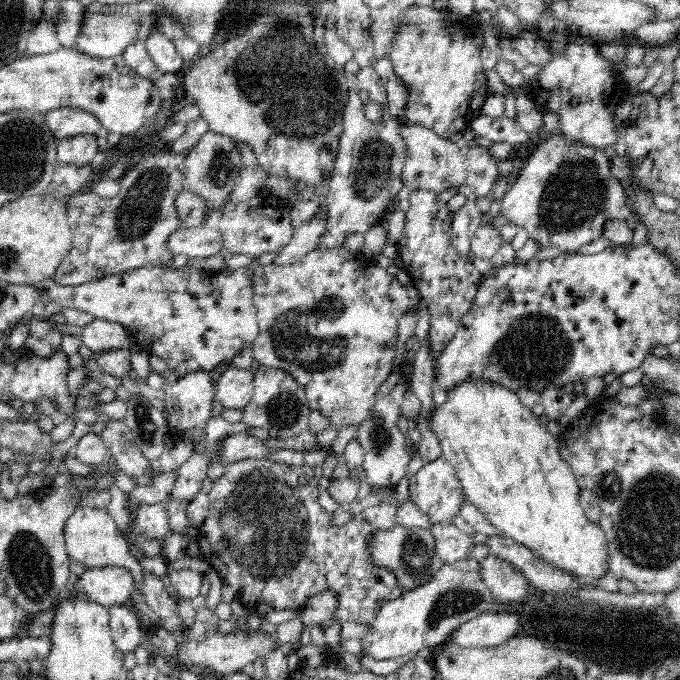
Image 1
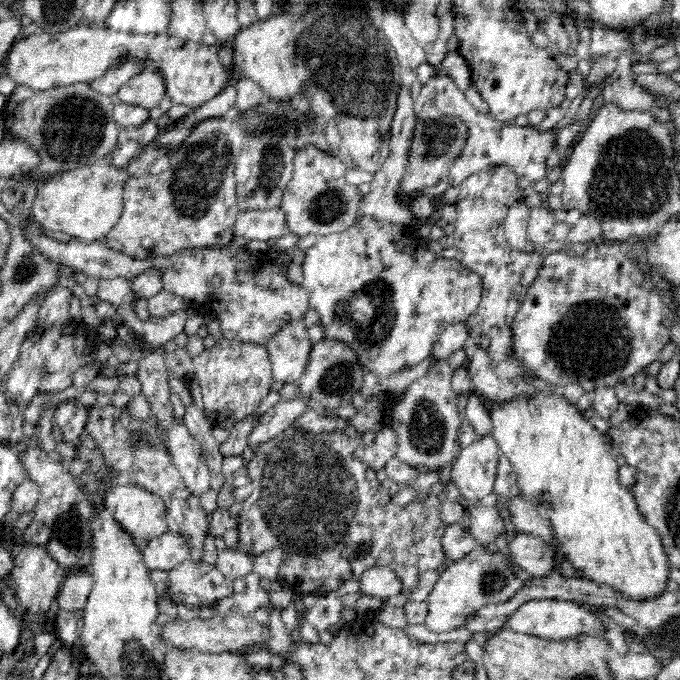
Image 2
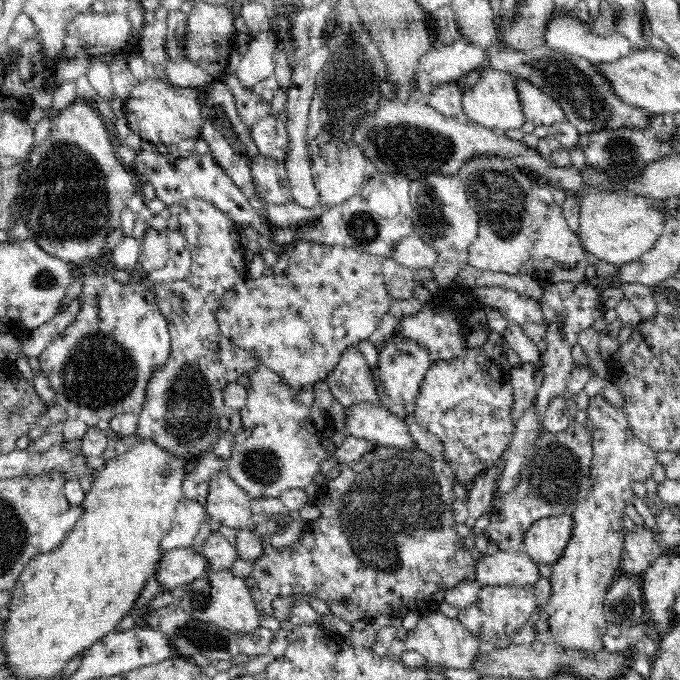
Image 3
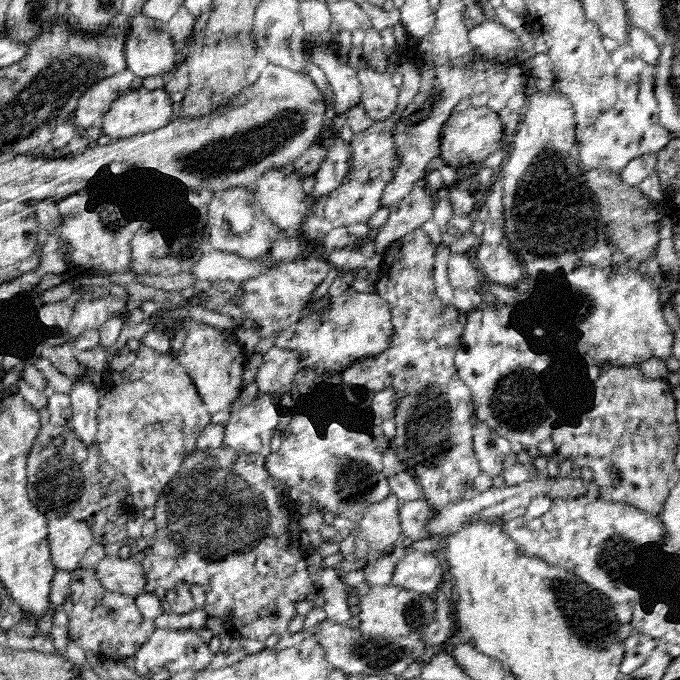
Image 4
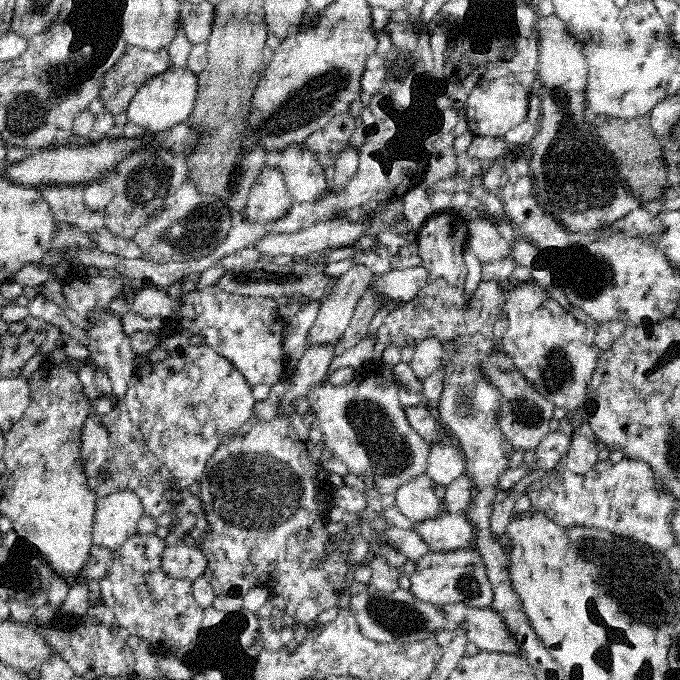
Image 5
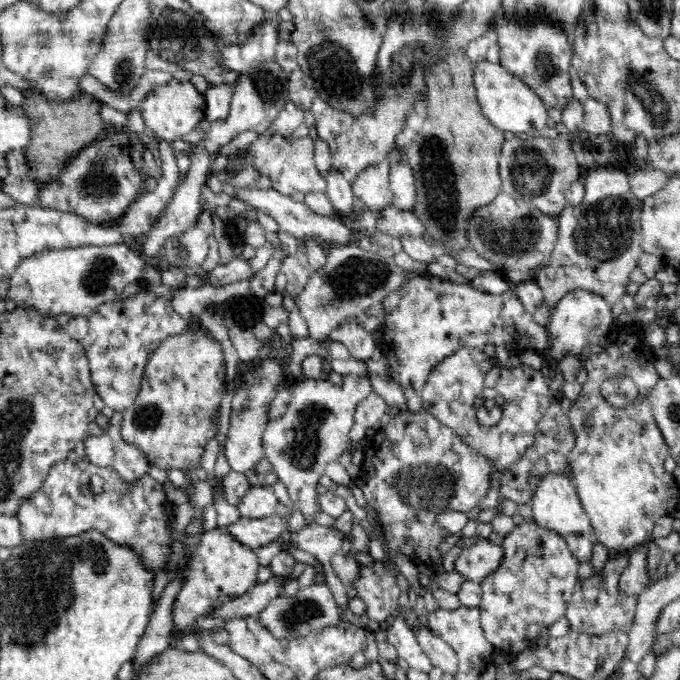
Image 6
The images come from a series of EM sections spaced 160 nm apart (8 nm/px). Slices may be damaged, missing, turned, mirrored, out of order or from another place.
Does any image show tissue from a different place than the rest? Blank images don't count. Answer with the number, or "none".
none

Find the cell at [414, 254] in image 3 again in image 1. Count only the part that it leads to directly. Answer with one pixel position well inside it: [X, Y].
[200, 242]

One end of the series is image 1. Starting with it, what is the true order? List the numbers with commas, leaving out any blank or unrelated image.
1, 2, 3, 4, 5, 6

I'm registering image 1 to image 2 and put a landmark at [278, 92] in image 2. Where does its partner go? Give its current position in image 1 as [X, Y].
[221, 113]

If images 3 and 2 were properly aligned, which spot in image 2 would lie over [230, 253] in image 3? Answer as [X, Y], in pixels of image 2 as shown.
[467, 227]

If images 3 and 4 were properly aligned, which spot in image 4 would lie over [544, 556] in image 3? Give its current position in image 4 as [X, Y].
[65, 564]

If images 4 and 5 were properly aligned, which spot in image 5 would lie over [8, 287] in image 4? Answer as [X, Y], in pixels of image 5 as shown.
[37, 279]

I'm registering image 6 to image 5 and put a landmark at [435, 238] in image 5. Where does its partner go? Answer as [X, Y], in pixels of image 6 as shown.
[244, 238]

